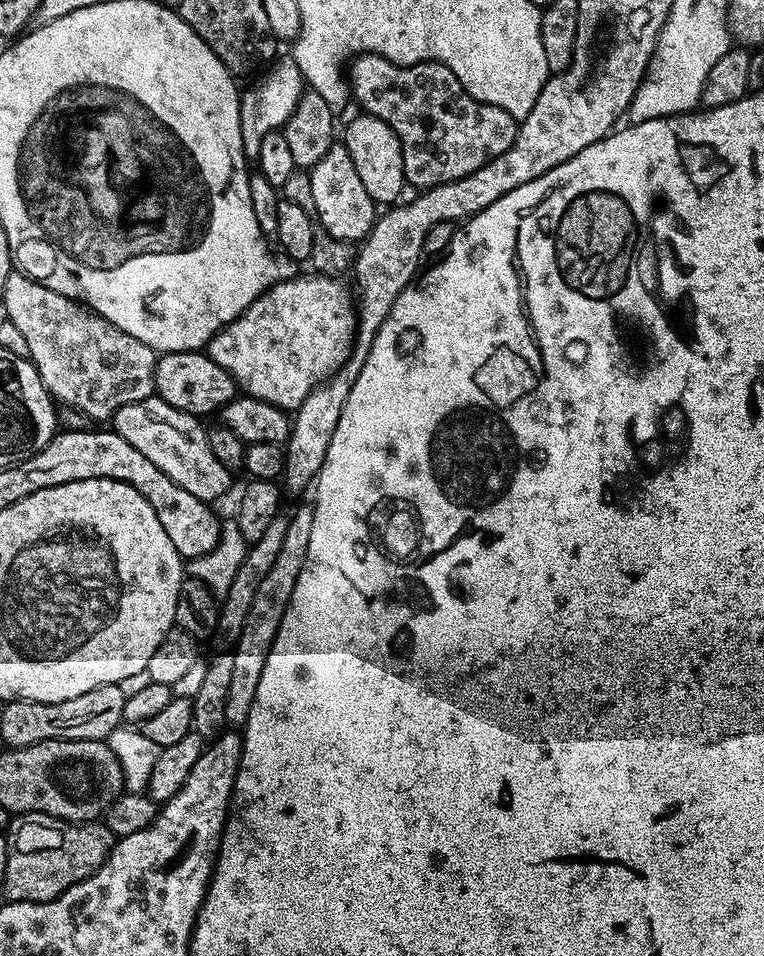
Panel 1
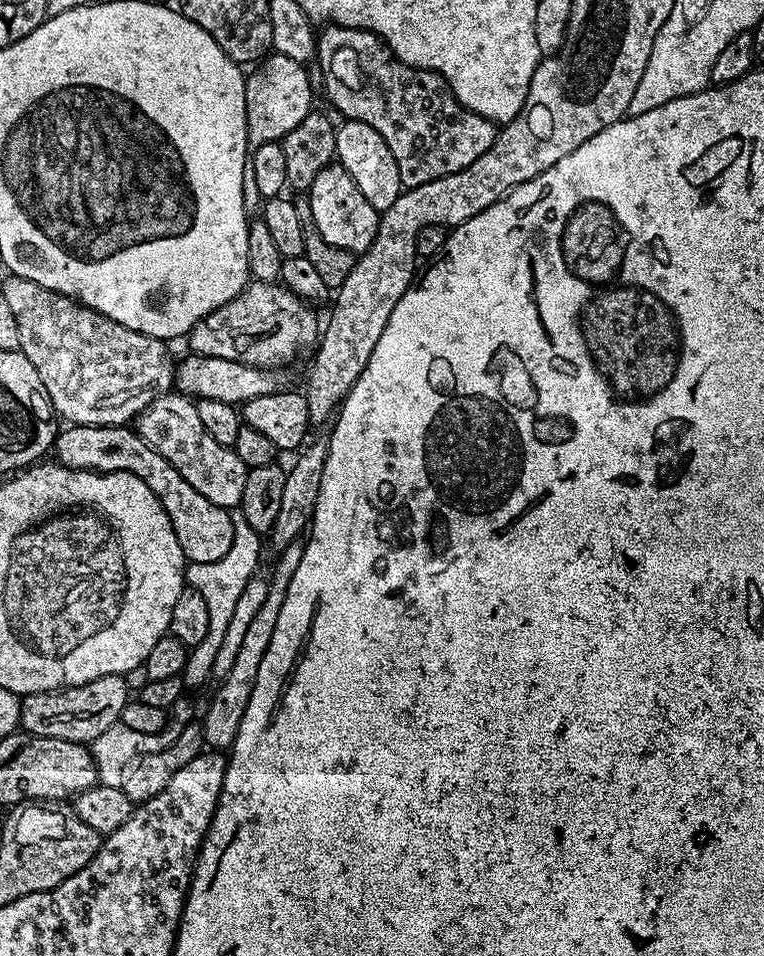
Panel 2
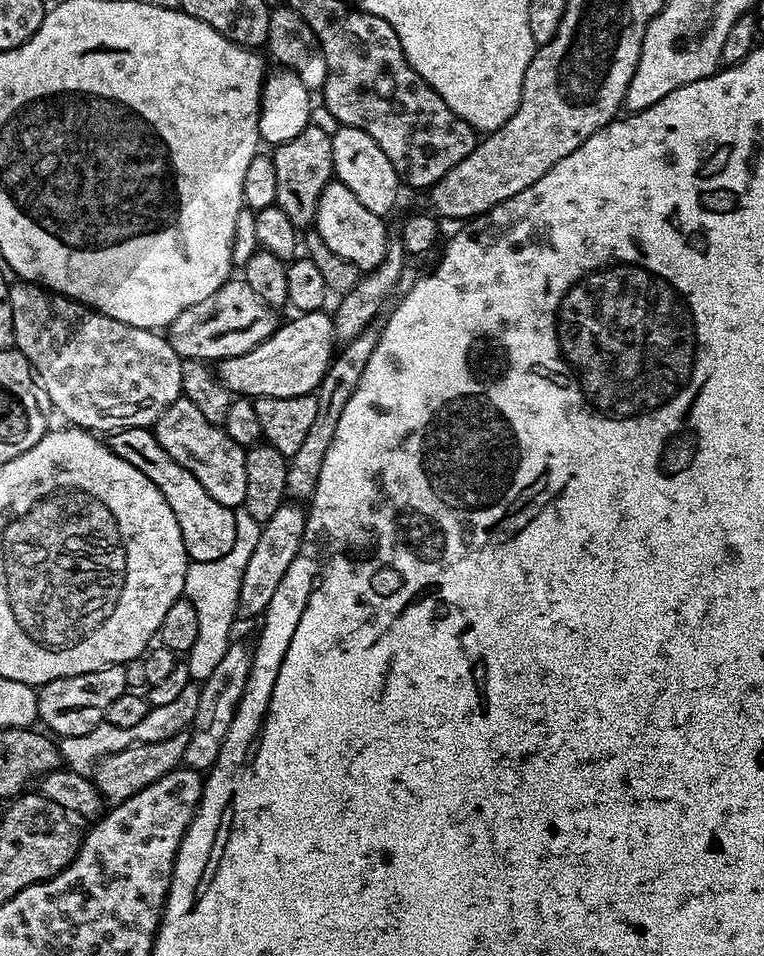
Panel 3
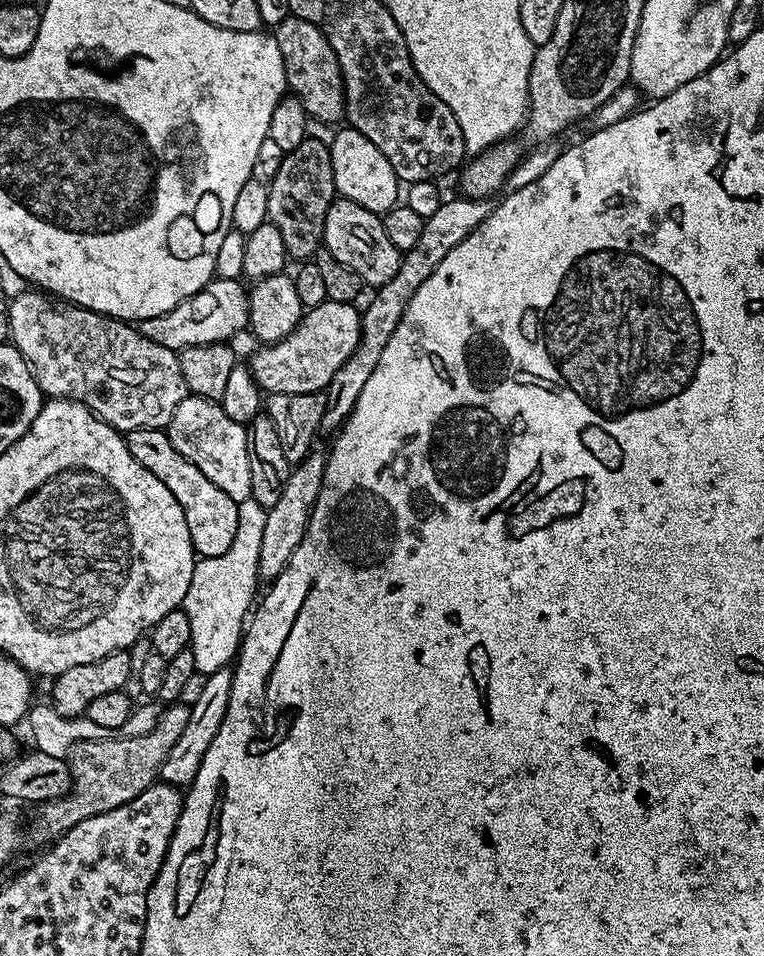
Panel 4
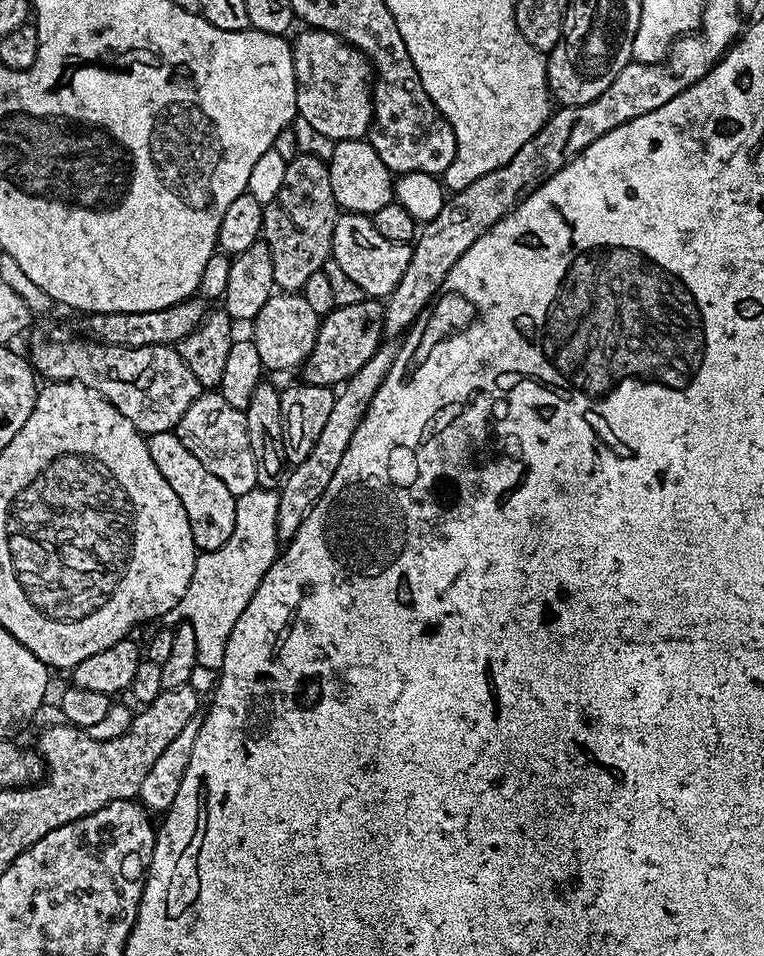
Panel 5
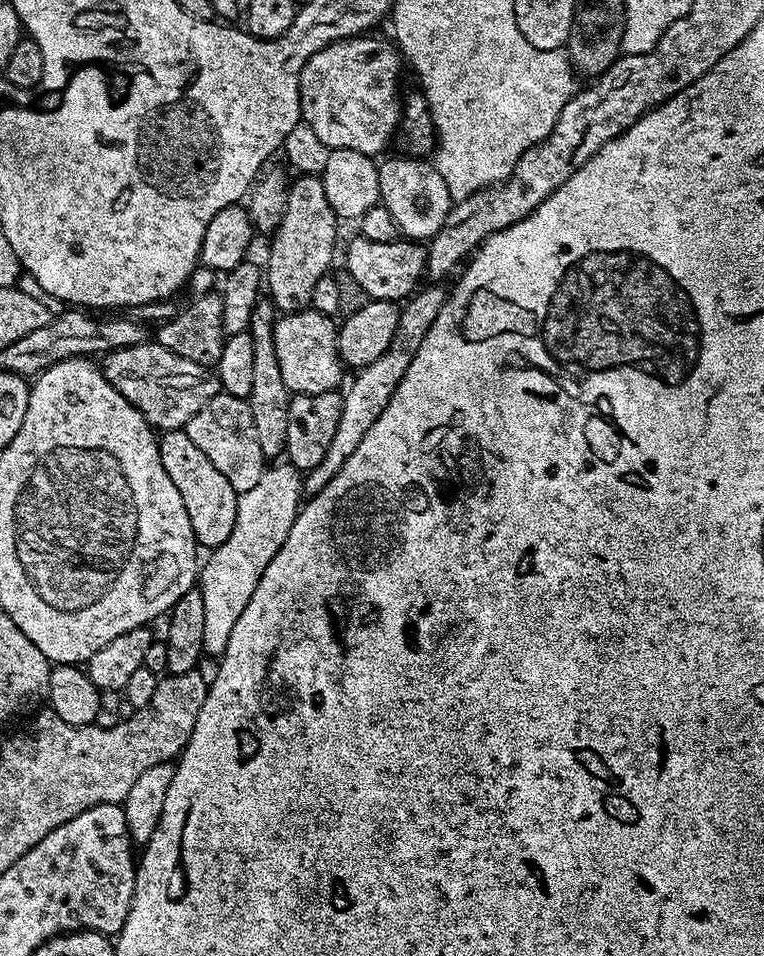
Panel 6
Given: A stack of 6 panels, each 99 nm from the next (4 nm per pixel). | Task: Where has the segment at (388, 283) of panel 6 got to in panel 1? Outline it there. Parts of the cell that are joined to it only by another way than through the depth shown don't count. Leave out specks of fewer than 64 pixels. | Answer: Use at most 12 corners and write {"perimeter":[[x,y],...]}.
{"perimeter":[[333,142],[311,168],[315,219],[360,242],[378,205],[350,150]]}

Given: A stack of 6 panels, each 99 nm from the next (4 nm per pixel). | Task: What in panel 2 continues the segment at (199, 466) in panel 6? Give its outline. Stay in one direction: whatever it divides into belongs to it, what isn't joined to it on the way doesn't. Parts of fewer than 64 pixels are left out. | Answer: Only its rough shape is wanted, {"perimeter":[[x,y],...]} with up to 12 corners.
{"perimeter":[[68,426],[55,459],[129,472],[162,502],[193,564],[234,542],[232,512],[202,498],[131,427]]}

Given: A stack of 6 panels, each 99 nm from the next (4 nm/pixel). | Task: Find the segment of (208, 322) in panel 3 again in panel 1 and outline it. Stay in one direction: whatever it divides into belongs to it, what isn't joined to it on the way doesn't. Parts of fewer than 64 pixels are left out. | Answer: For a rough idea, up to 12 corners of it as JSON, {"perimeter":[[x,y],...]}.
{"perimeter":[[281,279],[206,345],[291,413],[356,340],[354,292]]}

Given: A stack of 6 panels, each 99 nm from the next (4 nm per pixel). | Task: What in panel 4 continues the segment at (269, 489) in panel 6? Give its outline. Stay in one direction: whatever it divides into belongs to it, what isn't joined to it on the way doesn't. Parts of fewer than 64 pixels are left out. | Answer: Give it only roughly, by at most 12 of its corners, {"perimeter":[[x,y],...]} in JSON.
{"perimeter":[[238,504],[226,554],[196,561],[182,605],[196,672],[179,701],[240,651],[257,599],[266,509]]}

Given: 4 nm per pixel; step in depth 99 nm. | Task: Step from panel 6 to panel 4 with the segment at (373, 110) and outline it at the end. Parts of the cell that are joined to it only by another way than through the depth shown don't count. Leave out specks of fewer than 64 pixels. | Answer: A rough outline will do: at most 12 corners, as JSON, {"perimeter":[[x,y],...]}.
{"perimeter":[[275,25],[291,95],[309,117],[345,119],[344,79],[322,30]]}

